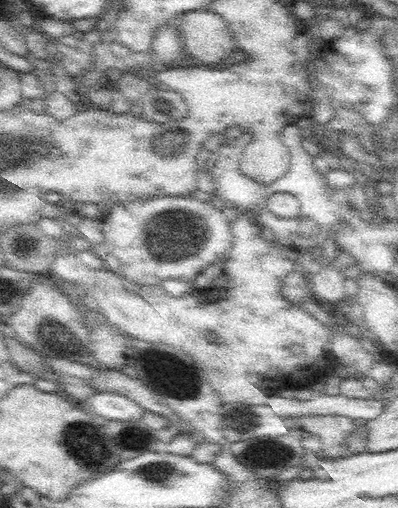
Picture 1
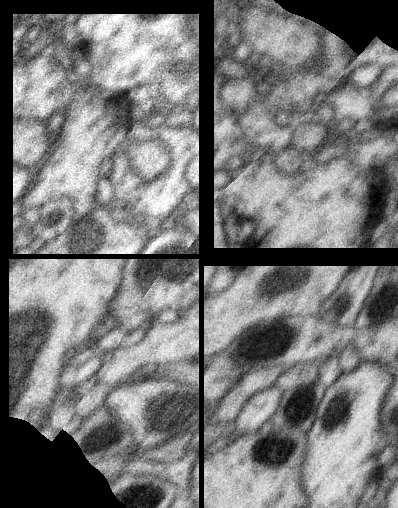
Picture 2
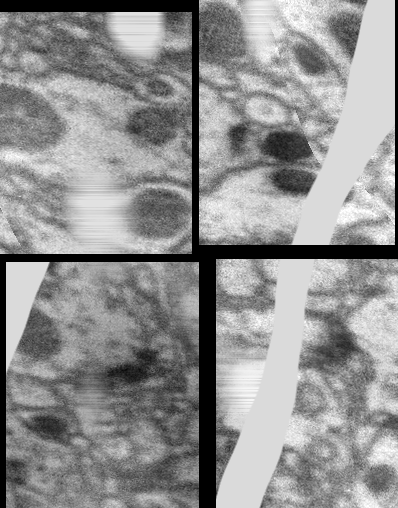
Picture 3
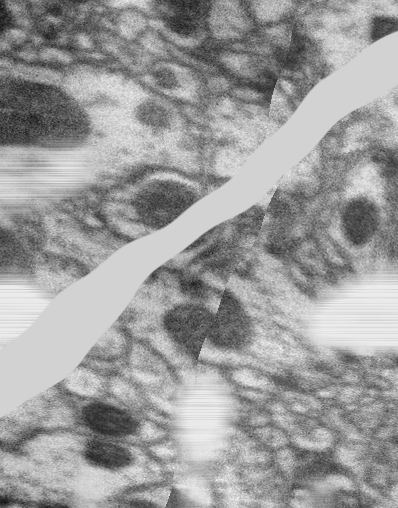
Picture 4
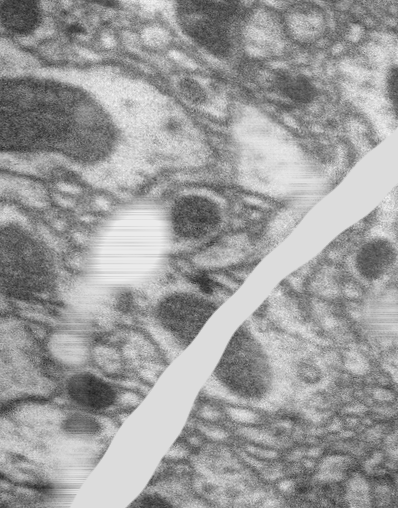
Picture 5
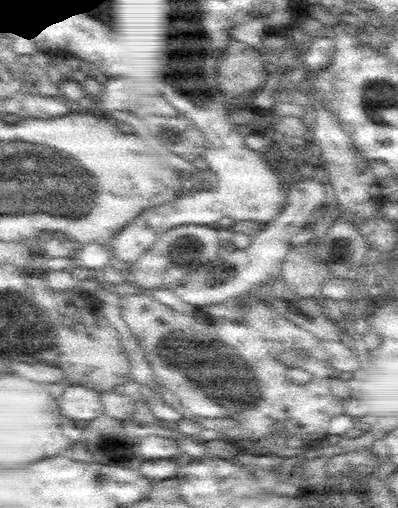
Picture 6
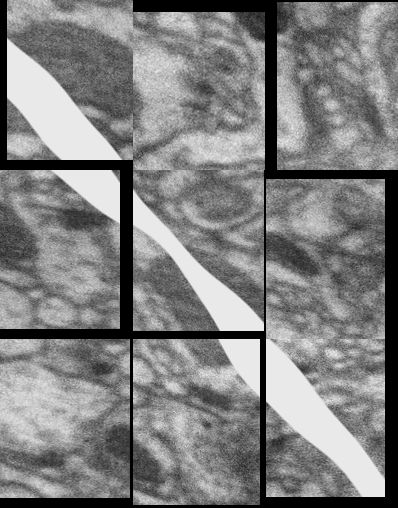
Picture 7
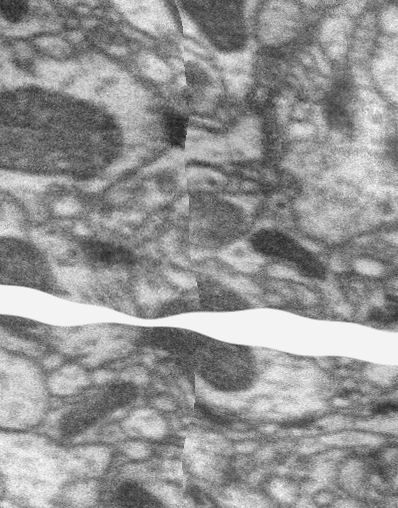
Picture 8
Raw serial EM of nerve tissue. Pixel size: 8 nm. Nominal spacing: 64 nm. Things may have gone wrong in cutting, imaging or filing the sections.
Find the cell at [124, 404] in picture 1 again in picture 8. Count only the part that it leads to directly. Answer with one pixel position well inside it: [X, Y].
[69, 380]

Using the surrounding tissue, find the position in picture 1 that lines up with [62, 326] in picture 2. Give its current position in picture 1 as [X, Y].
[73, 180]

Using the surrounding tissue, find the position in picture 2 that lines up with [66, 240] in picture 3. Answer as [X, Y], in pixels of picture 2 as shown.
[166, 332]

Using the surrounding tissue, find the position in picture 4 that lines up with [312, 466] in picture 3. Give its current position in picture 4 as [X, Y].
[290, 202]

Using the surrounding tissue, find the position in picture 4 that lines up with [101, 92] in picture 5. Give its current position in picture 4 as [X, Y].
[76, 87]

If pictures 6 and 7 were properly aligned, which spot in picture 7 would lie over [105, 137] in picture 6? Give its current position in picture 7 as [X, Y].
[154, 55]

